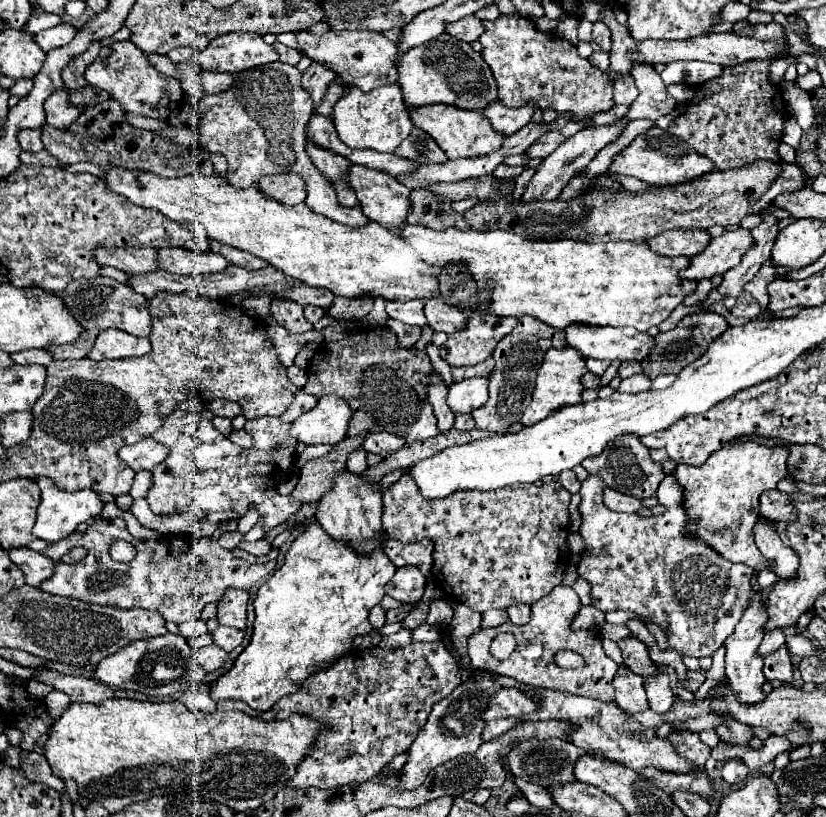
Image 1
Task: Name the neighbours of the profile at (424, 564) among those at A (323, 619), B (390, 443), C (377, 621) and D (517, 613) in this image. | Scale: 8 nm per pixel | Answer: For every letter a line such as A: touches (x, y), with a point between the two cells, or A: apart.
A: touches (387, 557)
B: apart
C: apart
D: apart

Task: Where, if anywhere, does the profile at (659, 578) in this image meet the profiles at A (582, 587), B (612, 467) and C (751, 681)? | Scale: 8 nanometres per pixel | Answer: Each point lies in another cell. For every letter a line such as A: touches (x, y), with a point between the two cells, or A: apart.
A: touches (590, 587)
B: touches (599, 478)
C: touches (746, 608)

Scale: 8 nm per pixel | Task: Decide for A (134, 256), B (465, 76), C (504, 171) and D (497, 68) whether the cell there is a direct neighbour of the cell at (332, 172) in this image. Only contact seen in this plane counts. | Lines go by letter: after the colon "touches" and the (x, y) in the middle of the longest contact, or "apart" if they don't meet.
A: apart
B: apart
C: apart
D: apart

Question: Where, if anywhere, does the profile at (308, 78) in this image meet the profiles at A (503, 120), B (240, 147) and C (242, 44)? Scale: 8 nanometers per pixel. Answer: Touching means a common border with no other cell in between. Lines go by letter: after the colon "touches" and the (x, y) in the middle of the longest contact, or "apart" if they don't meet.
A: apart
B: touches (307, 92)
C: apart

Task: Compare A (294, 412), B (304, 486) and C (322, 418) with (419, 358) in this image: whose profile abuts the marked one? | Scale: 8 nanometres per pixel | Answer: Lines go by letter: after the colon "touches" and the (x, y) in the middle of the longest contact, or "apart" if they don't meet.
A: touches (310, 393)
B: touches (356, 436)
C: touches (349, 406)

